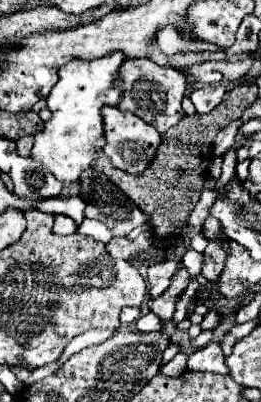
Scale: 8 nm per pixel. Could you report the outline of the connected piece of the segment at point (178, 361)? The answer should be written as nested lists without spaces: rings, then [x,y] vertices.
[[[179,351],[169,363],[165,363],[163,367],[161,367],[163,371],[163,375],[167,375],[167,377],[179,377],[185,369],[187,369],[187,355],[183,353],[183,351]]]

